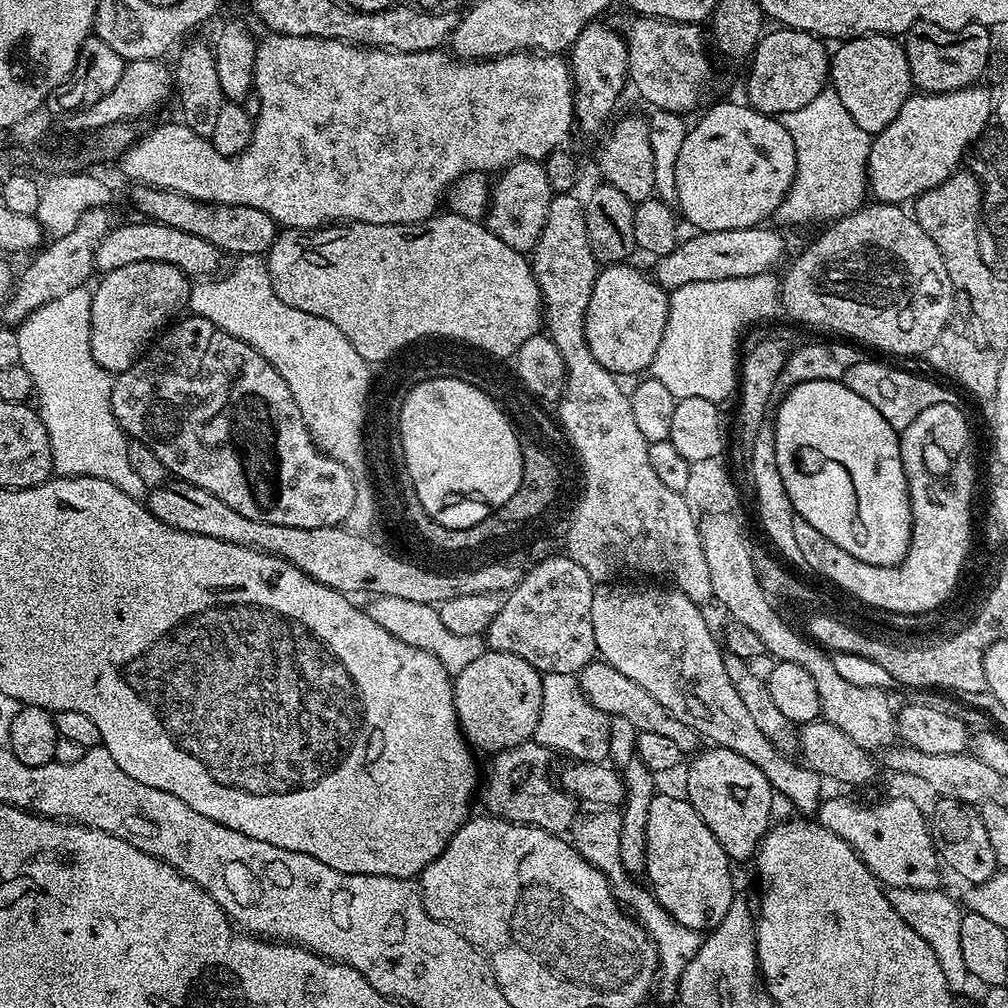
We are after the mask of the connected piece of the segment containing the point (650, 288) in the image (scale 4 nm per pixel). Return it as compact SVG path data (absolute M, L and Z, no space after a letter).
M631 263L609 264L601 267L596 274L594 282L594 290L590 294L590 306L586 306L586 318L584 319L584 333L586 334L586 346L590 348L590 354L600 363L606 371L615 374L617 377L625 378L624 376L632 376L635 372L647 373L651 369L654 362L654 354L658 354L658 342L662 342L662 330L666 330L666 318L668 317L668 297L669 293L656 283L651 275L648 276L644 272L639 272L636 268L631 268Z

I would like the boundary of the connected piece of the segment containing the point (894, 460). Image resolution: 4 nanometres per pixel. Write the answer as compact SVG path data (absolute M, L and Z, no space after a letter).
M839 380L802 382L798 386L787 389L783 396L784 401L777 408L775 405L774 408L774 414L776 410L776 424L774 423L772 434L774 436L774 454L778 464L778 474L782 476L782 486L786 488L786 494L792 503L793 513L801 516L804 522L814 526L820 534L830 538L835 546L841 547L842 550L846 550L848 554L862 562L872 563L874 566L899 564L904 559L906 550L910 546L912 511L910 510L910 501L908 501L908 479L904 477L904 467L900 457L900 437L897 429L892 428L890 422L886 422L886 418L874 406L870 406L865 398L860 398L858 394L854 394Z

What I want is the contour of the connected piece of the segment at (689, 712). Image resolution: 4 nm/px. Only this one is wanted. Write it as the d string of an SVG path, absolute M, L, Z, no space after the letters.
M607 584L597 587L593 591L591 602L591 621L594 625L594 638L597 653L605 663L608 663L619 673L625 674L631 681L637 682L644 690L649 691L655 699L666 707L666 710L681 719L683 723L695 729L699 737L708 738L708 742L742 754L748 762L758 766L767 781L770 782L773 791L781 794L799 811L802 816L812 816L819 811L823 797L823 777L803 763L796 763L785 752L780 752L772 742L755 725L743 705L742 698L731 685L727 677L725 666L725 653L708 628L708 624L702 614L701 605L680 591L664 586L652 586L656 588L630 588L623 584Z

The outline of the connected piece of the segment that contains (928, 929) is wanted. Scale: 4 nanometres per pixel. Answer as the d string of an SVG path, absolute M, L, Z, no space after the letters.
M892 888L888 892L888 900L898 910L898 918L914 930L934 950L942 970L946 974L946 982L953 993L961 994L968 987L974 984L972 975L966 970L966 961L962 958L962 918L964 912L961 905L956 904L947 896L946 893L940 892L936 888L912 889L912 888Z

